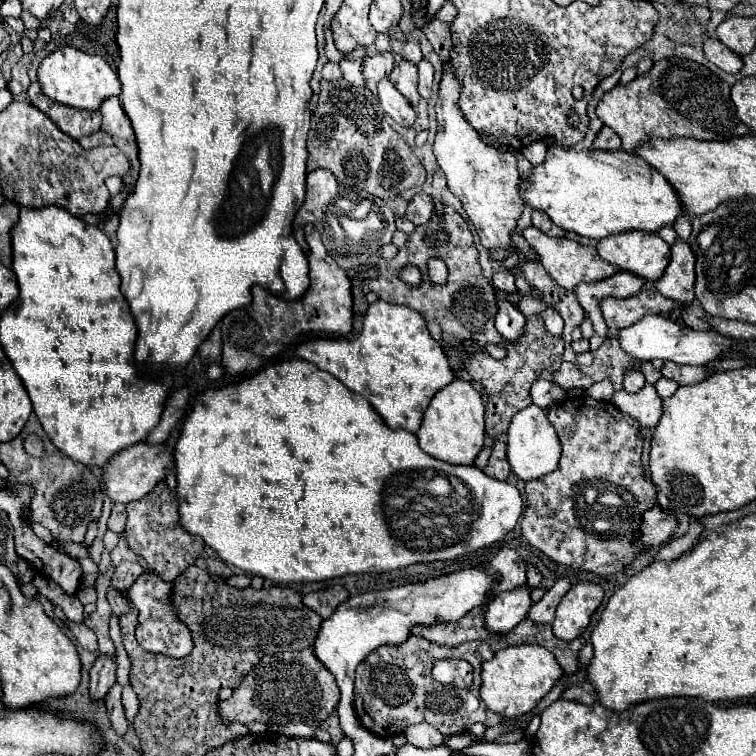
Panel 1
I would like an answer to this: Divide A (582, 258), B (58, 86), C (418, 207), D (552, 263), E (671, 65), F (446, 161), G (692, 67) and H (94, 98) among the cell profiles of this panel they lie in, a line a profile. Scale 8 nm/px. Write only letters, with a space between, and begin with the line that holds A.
A D
B H
C
E G
F

